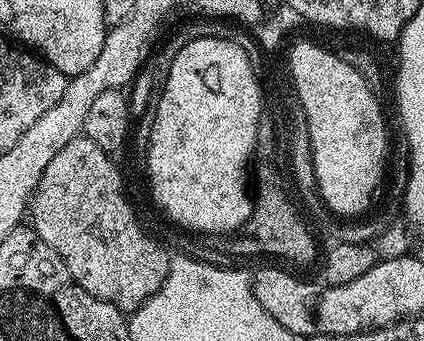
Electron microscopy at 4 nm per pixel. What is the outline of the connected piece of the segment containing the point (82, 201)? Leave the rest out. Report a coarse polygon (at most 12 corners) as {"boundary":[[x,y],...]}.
{"boundary":[[78,136],[47,164],[34,232],[91,296],[137,310],[171,254],[114,159]]}

